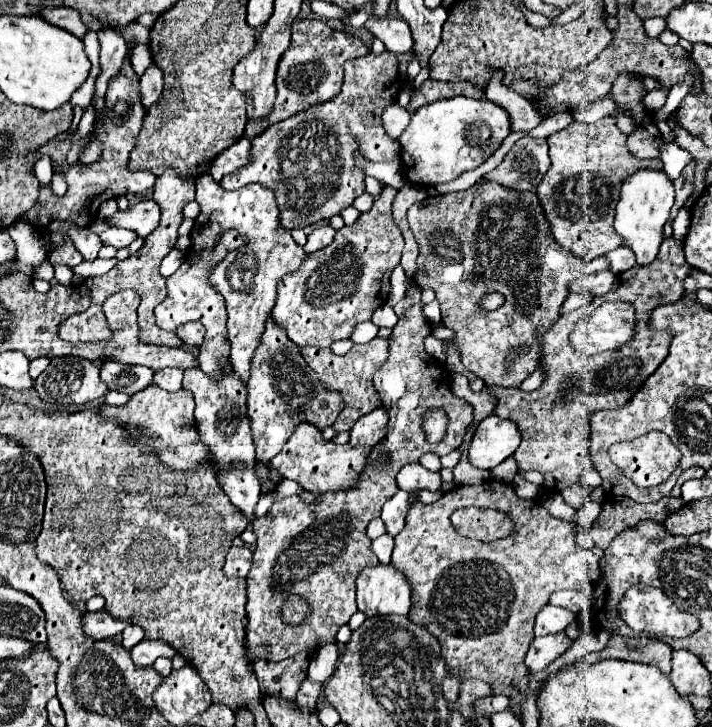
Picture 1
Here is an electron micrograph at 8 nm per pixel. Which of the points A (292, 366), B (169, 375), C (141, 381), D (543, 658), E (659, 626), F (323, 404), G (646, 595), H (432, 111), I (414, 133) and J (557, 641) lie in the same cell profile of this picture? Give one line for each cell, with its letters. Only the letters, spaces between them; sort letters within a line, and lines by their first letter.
A F
B
C
D J
E G
H I

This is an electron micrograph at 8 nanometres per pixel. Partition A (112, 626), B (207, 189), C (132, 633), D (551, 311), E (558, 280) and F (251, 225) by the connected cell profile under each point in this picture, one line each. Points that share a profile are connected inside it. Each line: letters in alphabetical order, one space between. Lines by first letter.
A
B F
C
D E

